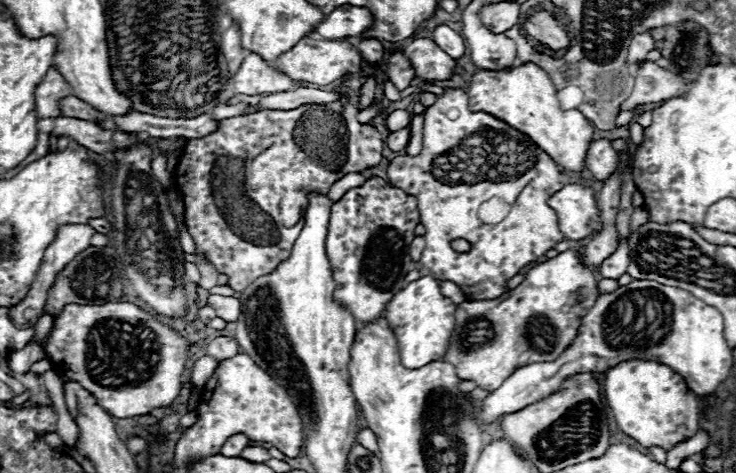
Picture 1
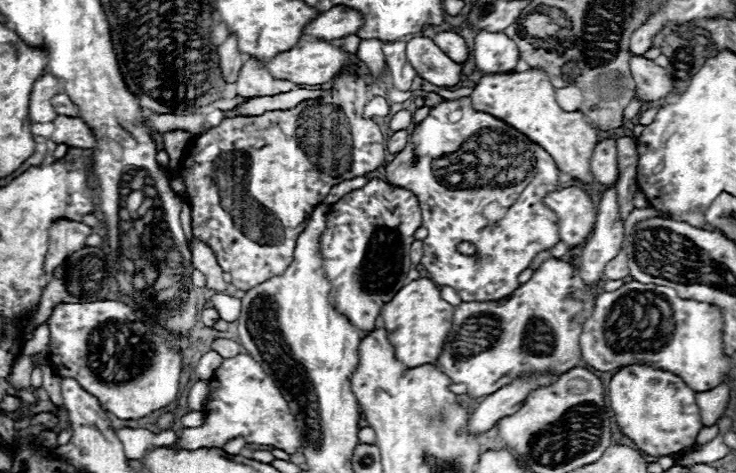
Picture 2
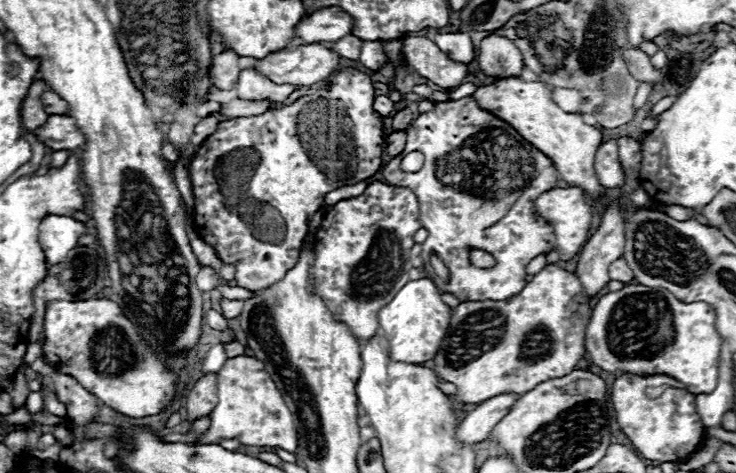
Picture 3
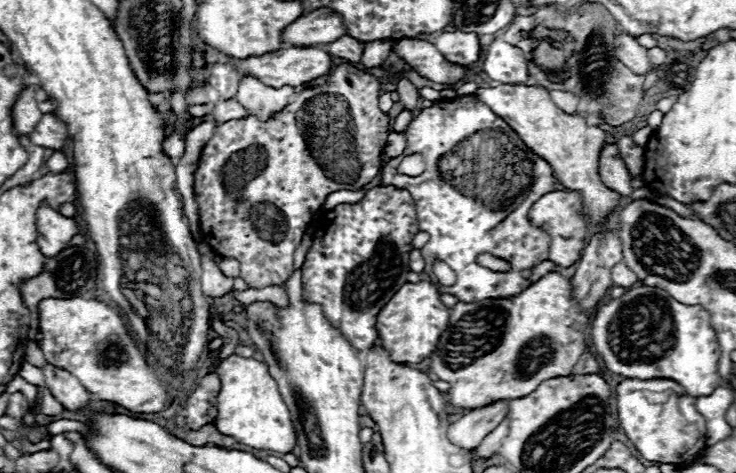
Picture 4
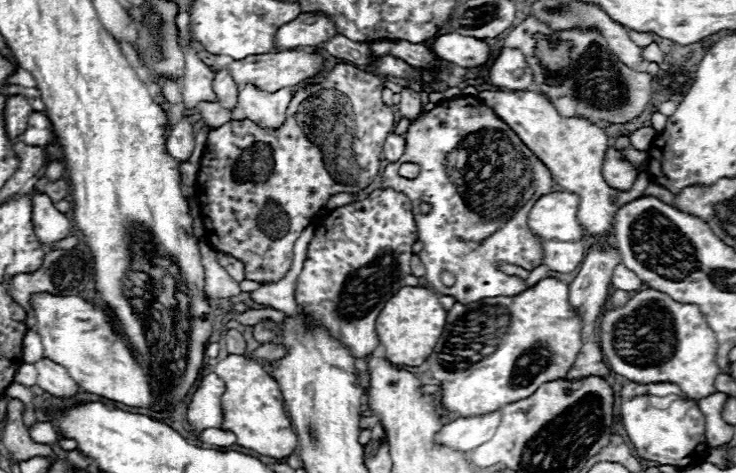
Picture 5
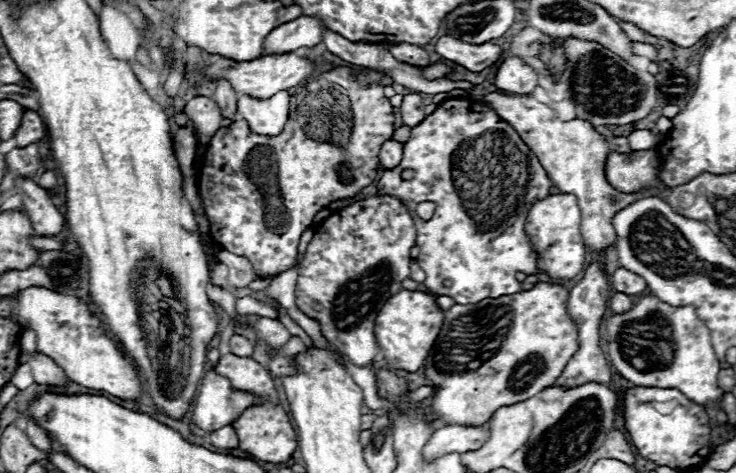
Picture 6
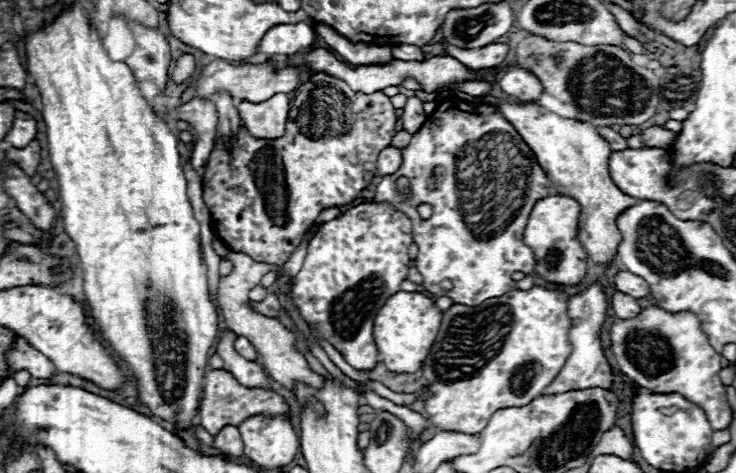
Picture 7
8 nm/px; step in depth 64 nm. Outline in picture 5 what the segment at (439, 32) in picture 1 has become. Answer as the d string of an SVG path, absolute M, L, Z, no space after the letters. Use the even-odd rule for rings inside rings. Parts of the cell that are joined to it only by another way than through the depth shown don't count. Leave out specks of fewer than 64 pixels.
M456 32L442 34L434 40L434 52L452 64L458 64L462 68L476 68L482 66L490 58L490 48L484 40L462 36Z

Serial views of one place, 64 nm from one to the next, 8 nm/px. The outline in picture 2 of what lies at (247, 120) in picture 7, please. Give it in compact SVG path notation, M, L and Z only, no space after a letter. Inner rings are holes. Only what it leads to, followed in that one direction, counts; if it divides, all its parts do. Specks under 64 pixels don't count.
M250 58L238 74L236 80L236 92L238 96L244 98L258 98L258 96L274 96L274 94L282 94L282 92L290 92L296 88L306 88L308 90L331 90L334 86L333 81L322 85L297 85L290 80L276 80L272 78L272 74L266 70L266 66L258 60L258 58Z

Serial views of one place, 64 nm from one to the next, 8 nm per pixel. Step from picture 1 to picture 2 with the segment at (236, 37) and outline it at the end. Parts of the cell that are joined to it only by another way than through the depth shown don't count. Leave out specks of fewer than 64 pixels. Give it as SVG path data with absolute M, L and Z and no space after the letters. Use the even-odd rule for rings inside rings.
M228 34L228 38L224 40L224 44L218 48L218 56L220 56L220 70L226 82L234 82L238 78L238 72L244 64L244 54L238 50L238 42L234 34Z

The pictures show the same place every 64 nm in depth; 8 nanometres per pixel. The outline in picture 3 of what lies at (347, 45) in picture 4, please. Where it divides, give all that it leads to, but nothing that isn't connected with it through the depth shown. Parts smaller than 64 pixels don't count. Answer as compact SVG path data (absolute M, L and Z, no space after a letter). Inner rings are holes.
M348 34L346 38L340 38L336 44L332 44L332 50L336 50L340 56L344 58L350 58L350 60L358 60L360 56L360 46L362 46L362 40Z

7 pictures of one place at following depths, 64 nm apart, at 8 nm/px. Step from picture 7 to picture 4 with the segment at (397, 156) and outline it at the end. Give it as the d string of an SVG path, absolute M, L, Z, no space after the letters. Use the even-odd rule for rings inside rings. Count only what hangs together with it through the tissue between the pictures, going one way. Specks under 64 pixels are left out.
M390 132L386 148L384 148L386 156L388 158L396 158L396 156L400 156L404 152L404 148L406 148L406 136L404 136L404 132Z

